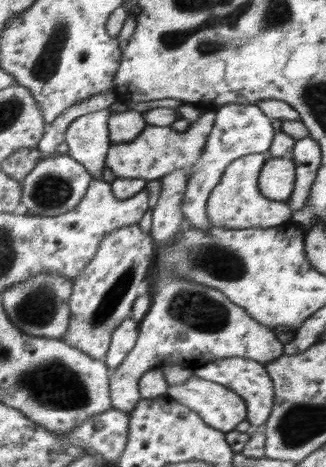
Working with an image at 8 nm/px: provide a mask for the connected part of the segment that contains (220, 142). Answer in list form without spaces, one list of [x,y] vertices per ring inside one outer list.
[[[224,104],[216,109],[215,124],[206,139],[200,158],[190,168],[187,190],[184,191],[182,214],[190,226],[206,230],[211,226],[206,203],[211,190],[218,184],[226,167],[247,154],[265,153],[271,147],[278,129],[274,120],[268,120],[258,106],[248,104]]]

